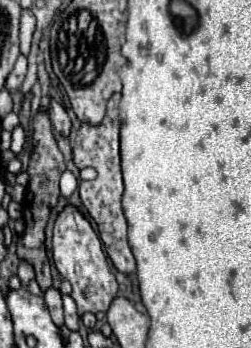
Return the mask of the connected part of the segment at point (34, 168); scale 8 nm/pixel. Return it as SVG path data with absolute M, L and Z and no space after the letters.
M39 112L33 118L33 140L35 140L35 146L33 146L31 162L29 162L29 168L27 168L29 186L27 186L23 204L21 204L25 232L17 242L17 256L35 266L35 274L37 274L35 280L39 282L41 290L45 292L51 286L51 270L49 270L51 264L49 264L49 258L47 258L47 252L45 252L45 226L47 226L51 208L55 206L55 202L59 198L59 178L65 172L65 162L63 162L63 154L57 148L55 134L53 134L53 128L51 128L51 120L49 120L47 114Z

